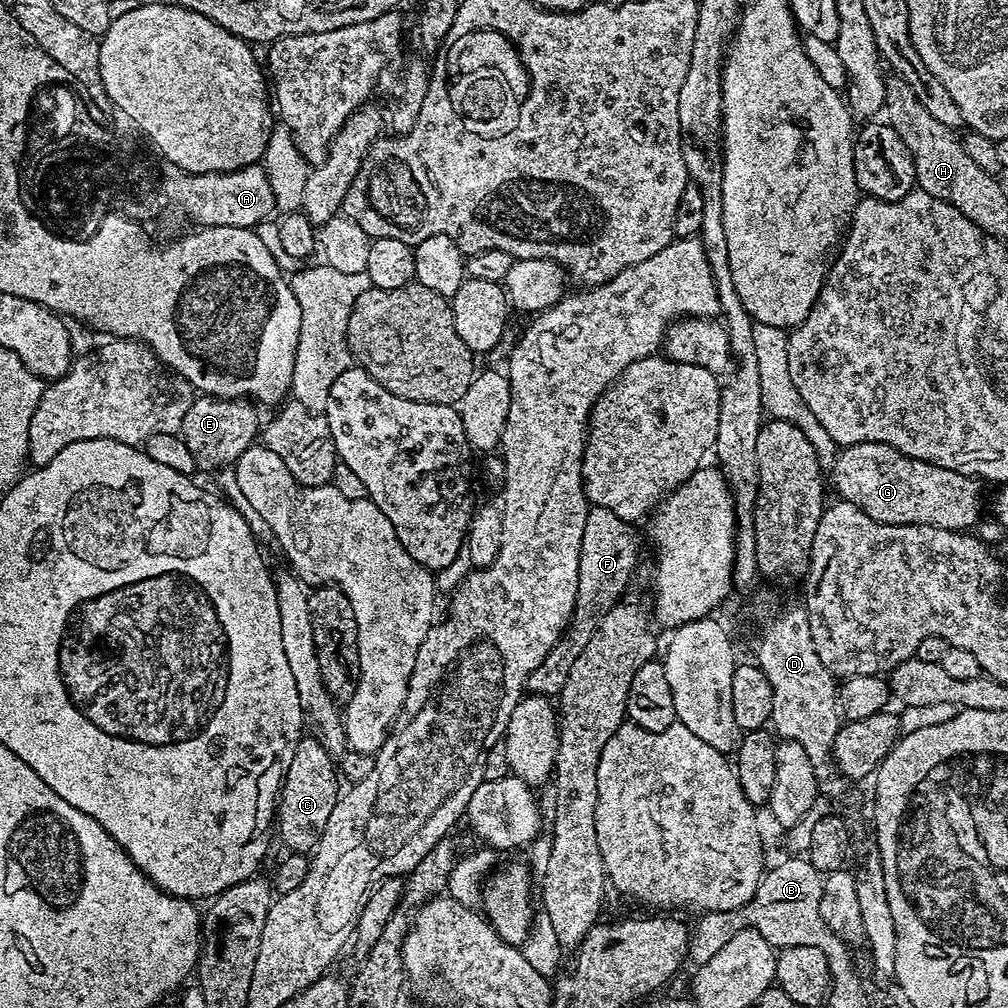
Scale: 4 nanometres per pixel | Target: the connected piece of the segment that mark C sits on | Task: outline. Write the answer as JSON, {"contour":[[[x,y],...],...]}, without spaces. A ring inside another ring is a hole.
{"contour":[[[302,738],[294,750],[294,758],[290,758],[290,766],[284,775],[284,785],[280,787],[278,807],[274,817],[275,827],[280,828],[280,840],[292,854],[308,854],[322,838],[322,830],[326,830],[326,821],[330,813],[340,801],[342,787],[338,775],[337,761],[326,751],[319,740]]]}

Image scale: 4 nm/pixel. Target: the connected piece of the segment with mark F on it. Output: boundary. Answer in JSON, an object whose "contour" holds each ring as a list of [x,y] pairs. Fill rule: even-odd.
{"contour":[[[596,505],[589,507],[579,555],[579,584],[575,610],[572,611],[567,631],[542,660],[537,670],[531,672],[527,687],[531,693],[559,695],[571,668],[586,649],[604,616],[626,594],[624,592],[638,560],[638,538],[635,528],[637,527],[631,521],[618,517],[612,510]]]}

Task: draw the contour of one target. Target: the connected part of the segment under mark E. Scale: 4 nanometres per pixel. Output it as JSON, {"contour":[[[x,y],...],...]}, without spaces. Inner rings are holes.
{"contour":[[[197,395],[193,399],[190,410],[186,410],[184,420],[180,424],[179,435],[183,436],[186,446],[190,449],[190,455],[194,457],[197,469],[202,473],[228,470],[235,465],[237,458],[242,454],[242,450],[246,450],[251,444],[257,443],[258,433],[262,428],[262,419],[258,413],[257,405],[248,398],[237,398],[235,400],[227,400],[225,396],[206,396]]]}

